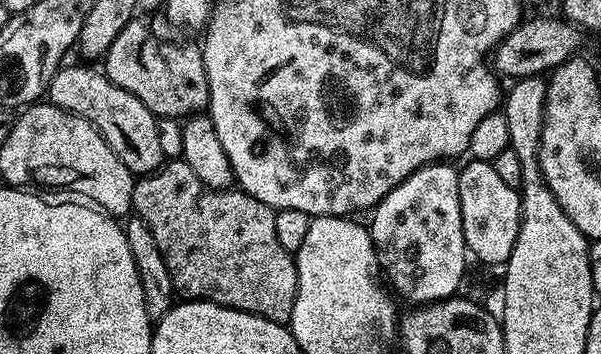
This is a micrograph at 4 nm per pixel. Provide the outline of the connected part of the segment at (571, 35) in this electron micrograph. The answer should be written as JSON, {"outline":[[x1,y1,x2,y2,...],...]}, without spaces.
{"outline":[[563,17,532,18,521,21,520,25,507,34,490,55,490,66,497,75,508,80,534,78,547,75,577,53,582,31,580,27,564,21]]}

